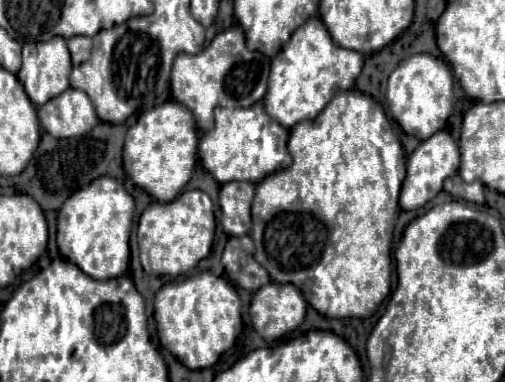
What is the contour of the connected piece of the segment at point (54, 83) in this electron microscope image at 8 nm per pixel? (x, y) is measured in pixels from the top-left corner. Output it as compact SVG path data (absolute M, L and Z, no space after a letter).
M53 37L45 43L23 45L23 65L17 73L17 79L23 83L29 99L35 105L43 105L55 95L61 95L69 87L69 73L71 73L71 57L63 37Z

